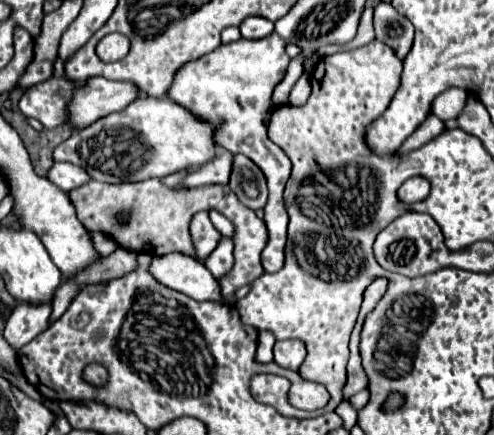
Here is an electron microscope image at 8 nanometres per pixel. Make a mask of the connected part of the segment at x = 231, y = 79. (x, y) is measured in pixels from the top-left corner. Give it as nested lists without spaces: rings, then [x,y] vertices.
[[[271,34],[261,40],[241,38],[231,44],[221,44],[217,50],[197,60],[185,62],[181,70],[175,72],[165,94],[165,98],[193,112],[199,120],[213,124],[217,130],[213,132],[213,138],[219,146],[233,154],[245,154],[267,176],[269,202],[265,206],[265,224],[269,230],[269,242],[261,254],[265,272],[277,272],[285,262],[283,246],[287,236],[287,212],[283,204],[283,188],[291,176],[291,162],[283,150],[269,140],[267,122],[273,112],[273,88],[283,80],[289,62],[291,58],[285,52],[285,40],[279,34]]]

